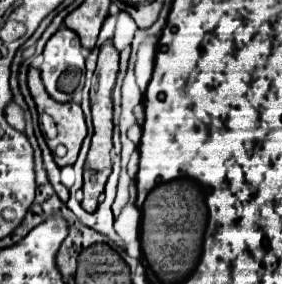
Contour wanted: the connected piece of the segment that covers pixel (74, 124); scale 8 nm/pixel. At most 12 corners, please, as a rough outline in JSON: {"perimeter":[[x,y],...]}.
{"perimeter":[[29,69],[27,87],[39,115],[51,115],[67,155],[59,167],[77,161],[87,135],[81,105],[53,101],[43,89],[39,71]]}

